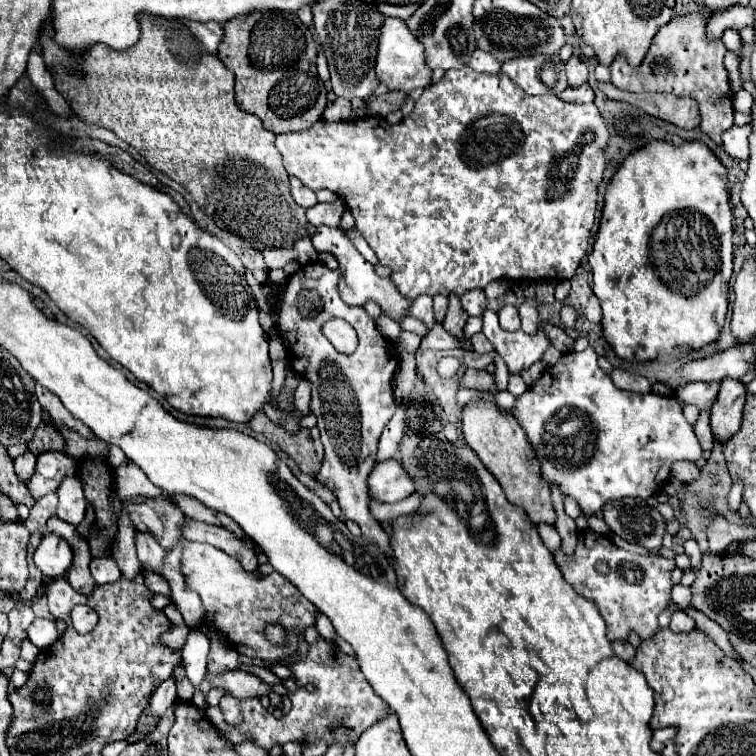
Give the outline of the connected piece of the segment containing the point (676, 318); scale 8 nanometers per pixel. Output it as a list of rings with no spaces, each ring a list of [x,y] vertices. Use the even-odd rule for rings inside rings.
[[[656,140],[624,158],[606,186],[598,234],[588,256],[594,274],[594,294],[604,312],[604,338],[620,358],[652,360],[660,352],[696,350],[718,338],[728,310],[732,232],[734,218],[726,188],[726,168],[704,142],[676,146]]]

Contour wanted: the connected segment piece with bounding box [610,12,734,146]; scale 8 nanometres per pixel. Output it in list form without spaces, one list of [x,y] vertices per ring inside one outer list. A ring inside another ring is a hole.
[[[692,12],[680,16],[660,28],[648,54],[644,56],[638,68],[630,66],[626,58],[618,54],[610,64],[610,74],[612,74],[612,84],[620,90],[668,92],[674,96],[696,98],[700,108],[700,118],[702,118],[700,130],[720,146],[720,138],[724,130],[732,128],[732,118],[734,118],[732,90],[728,84],[726,68],[722,64],[726,48],[722,40],[708,40],[704,28],[706,28],[704,12]]]

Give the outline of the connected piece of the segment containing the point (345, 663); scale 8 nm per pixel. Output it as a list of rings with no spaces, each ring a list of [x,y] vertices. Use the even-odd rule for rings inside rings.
[[[318,638],[314,644],[310,644],[308,654],[302,660],[296,660],[288,666],[292,670],[296,690],[288,692],[288,698],[292,702],[292,708],[284,716],[276,716],[272,708],[264,708],[260,698],[244,698],[240,700],[240,712],[242,722],[238,722],[234,728],[242,734],[248,734],[248,742],[254,742],[256,746],[270,750],[274,746],[282,746],[286,742],[304,742],[314,744],[324,736],[326,744],[332,746],[334,738],[336,744],[344,742],[356,742],[358,736],[374,726],[376,722],[384,720],[388,716],[386,704],[374,694],[368,680],[360,672],[358,660],[354,656],[348,656],[340,652],[332,642]],[[306,684],[314,684],[316,692],[306,692]]]

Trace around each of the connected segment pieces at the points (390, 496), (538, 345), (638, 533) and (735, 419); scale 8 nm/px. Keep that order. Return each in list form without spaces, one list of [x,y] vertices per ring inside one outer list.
[[[394,460],[378,462],[368,476],[368,494],[376,502],[400,502],[414,492],[412,478]]]
[[[487,308],[483,313],[482,332],[506,362],[510,374],[520,374],[530,368],[550,348],[550,342],[542,332],[536,332],[534,336],[528,336],[522,330],[506,332],[500,328],[495,312]]]
[[[624,498],[620,502],[608,502],[602,516],[614,534],[628,542],[640,544],[650,554],[658,556],[666,528],[664,518],[656,508],[650,508],[640,498]]]
[[[724,378],[720,382],[720,394],[710,410],[710,426],[720,442],[726,442],[740,430],[744,402],[746,386],[740,380]]]

